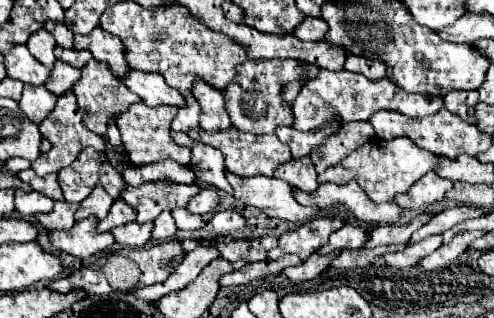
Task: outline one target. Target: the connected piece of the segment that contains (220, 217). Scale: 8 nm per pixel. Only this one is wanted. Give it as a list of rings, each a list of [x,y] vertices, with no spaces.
[[[224,210],[224,212],[216,212],[214,218],[212,218],[212,226],[216,232],[242,232],[246,228],[246,220],[239,212],[230,212],[230,210]]]

